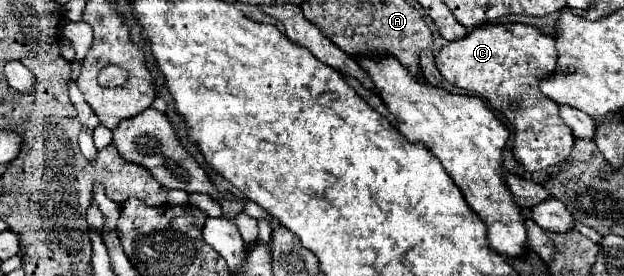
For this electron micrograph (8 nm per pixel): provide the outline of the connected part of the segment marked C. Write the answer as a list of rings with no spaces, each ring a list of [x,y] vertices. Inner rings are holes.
[[[521,23],[485,25],[483,29],[473,29],[467,37],[441,47],[435,55],[435,65],[451,85],[489,99],[489,103],[509,119],[515,129],[515,159],[527,171],[539,171],[567,159],[575,137],[563,123],[559,105],[539,89],[541,79],[561,69],[553,35]]]

